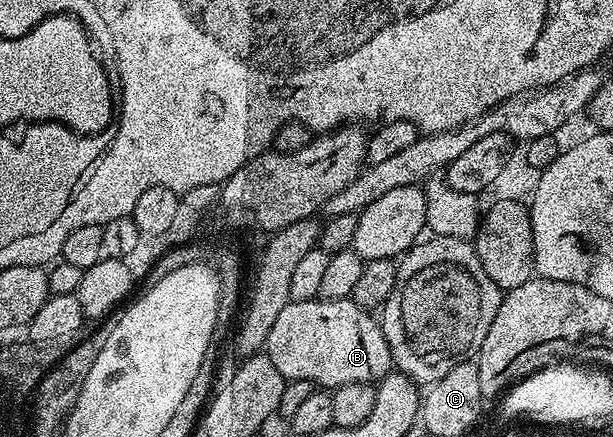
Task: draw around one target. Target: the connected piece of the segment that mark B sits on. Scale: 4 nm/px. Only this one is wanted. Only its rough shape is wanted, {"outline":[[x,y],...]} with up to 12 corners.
{"outline":[[294,300],[264,351],[286,381],[376,385],[394,367],[378,317]]}

